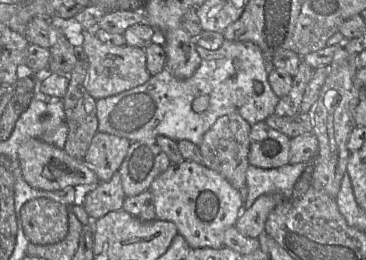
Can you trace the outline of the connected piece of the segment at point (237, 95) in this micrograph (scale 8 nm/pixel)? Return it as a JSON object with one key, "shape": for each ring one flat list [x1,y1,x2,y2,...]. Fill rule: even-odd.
{"shape":[[224,40,217,50,208,50,199,45,196,45,196,50,201,57,201,63,191,77,183,80,178,79,165,66,160,73,150,76,150,79,143,85,96,100,98,131,124,137,131,142,156,142,156,137,163,135,174,141,189,140,198,146,204,134,223,115,238,113,252,126,257,122,264,121,274,113,279,97,275,95,268,82,266,60,261,49,255,43],[254,81,262,83,261,94,254,91],[203,95,208,97,209,105,204,111,195,112,192,103]]}

